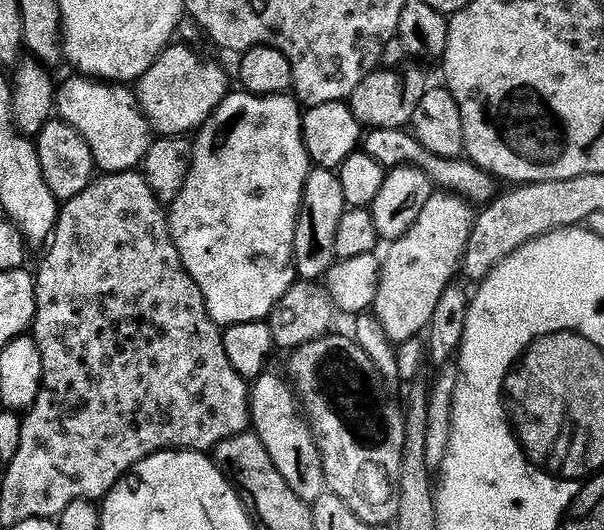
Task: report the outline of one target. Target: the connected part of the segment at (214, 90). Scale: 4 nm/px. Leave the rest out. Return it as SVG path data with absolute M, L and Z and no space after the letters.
M169 43L134 82L136 102L140 104L149 126L157 134L166 137L188 135L199 130L230 92L228 77L218 62L203 57L188 45L176 44Z

